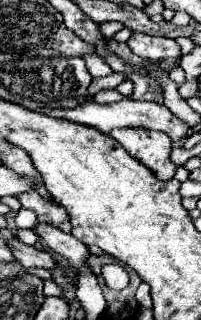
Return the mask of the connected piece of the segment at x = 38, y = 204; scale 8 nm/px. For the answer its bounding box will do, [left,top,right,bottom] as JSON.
[18,193,70,233]

